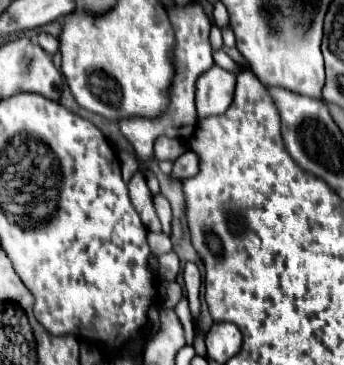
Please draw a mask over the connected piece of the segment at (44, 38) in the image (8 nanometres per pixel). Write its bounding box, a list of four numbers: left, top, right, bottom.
[37,32,59,54]

